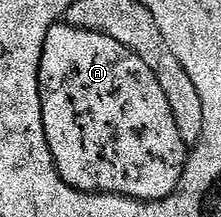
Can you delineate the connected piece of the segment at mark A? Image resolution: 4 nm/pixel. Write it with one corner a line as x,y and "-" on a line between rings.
65,22
53,24
44,38
42,57
40,58
40,70
38,71
38,89
40,90
40,102
42,103
42,117
44,118
44,134
48,138
50,153
54,164
58,167
58,176
68,186
72,186
81,192
96,192
107,196
129,196
131,200
162,200
170,196
178,186
178,179
182,177
182,170
186,166
188,155
187,145
182,142
174,115
168,106
168,100
164,98
164,90
160,82
148,70
148,66
132,50
120,46
116,38
108,38
99,32
77,28

